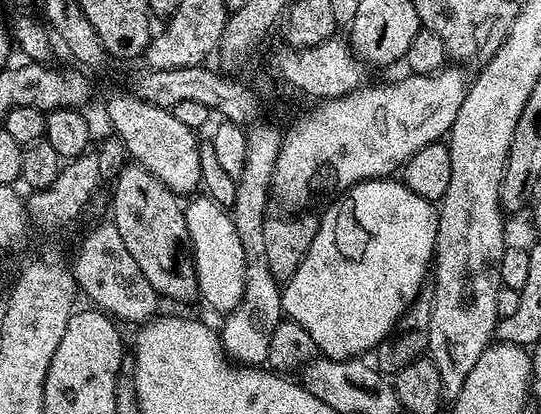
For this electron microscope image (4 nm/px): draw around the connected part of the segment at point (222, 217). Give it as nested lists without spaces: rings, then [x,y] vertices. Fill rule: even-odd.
[[[193,197],[184,208],[185,228],[193,256],[193,269],[197,273],[197,289],[200,298],[206,299],[215,310],[228,313],[239,305],[245,284],[245,258],[243,245],[239,245],[239,233],[235,233],[233,216],[220,207],[214,199]]]

